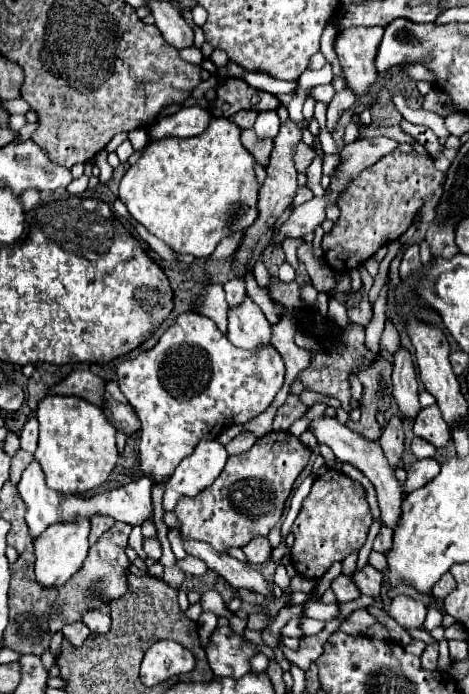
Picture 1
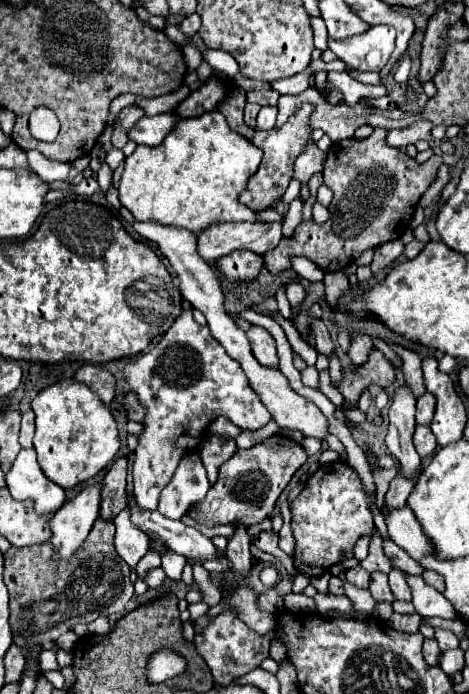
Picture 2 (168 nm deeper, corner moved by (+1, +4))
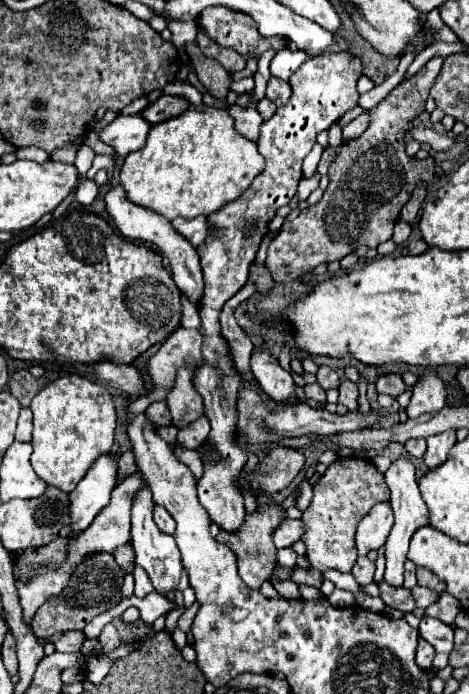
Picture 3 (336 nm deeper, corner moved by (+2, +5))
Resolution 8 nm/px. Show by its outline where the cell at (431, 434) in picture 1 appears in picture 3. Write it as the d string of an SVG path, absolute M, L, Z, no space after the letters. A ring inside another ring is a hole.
M425 372L413 388L413 396L407 410L409 418L417 418L425 412L435 414L445 406L445 386L435 372Z

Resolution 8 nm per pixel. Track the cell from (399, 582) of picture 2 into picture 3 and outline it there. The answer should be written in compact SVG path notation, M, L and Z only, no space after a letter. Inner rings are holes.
M399 458L395 464L389 466L389 470L385 472L385 482L391 490L391 508L395 514L395 524L387 536L385 542L385 560L387 560L387 568L385 568L385 582L393 584L393 586L403 586L403 562L407 558L407 546L409 540L413 536L415 530L423 528L425 524L429 524L429 510L419 494L417 488L417 480L415 480L415 466L407 460L407 458Z

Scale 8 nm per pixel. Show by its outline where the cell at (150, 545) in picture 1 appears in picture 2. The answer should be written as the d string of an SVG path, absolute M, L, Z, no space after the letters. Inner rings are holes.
M148 551L148 553L140 559L140 563L136 565L136 571L138 571L140 577L144 577L146 571L148 571L148 569L154 569L154 567L160 567L160 555L158 555L156 551Z

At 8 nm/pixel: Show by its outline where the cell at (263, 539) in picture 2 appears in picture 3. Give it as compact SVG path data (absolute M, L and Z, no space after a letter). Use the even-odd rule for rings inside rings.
M285 520L273 534L273 542L277 548L289 548L293 546L297 540L301 540L305 532L305 526L301 520Z

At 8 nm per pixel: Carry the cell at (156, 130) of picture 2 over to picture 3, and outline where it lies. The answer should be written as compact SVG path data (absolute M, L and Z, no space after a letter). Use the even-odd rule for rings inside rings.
M117 116L111 124L103 126L99 132L99 140L113 148L113 152L125 158L129 152L141 148L145 144L145 136L149 132L149 124L139 116Z

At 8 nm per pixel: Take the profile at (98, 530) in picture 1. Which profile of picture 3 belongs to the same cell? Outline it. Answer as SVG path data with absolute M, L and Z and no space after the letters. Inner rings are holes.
M125 452L119 458L119 482L123 478L127 478L129 474L133 474L135 470L137 470L137 464L135 464L135 458L133 458L133 452Z

